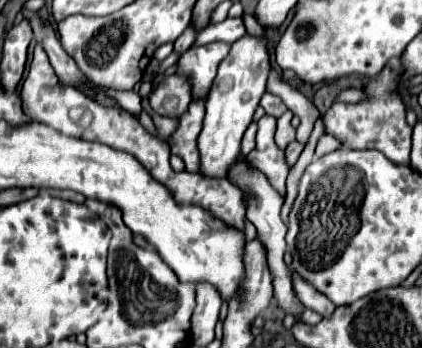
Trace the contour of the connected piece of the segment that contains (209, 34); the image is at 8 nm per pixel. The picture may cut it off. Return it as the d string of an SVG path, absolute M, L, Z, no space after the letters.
M227 18L223 22L217 24L209 24L205 30L199 32L195 46L201 44L209 44L209 42L225 42L225 44L233 44L237 38L241 38L245 34L245 26L241 18Z

